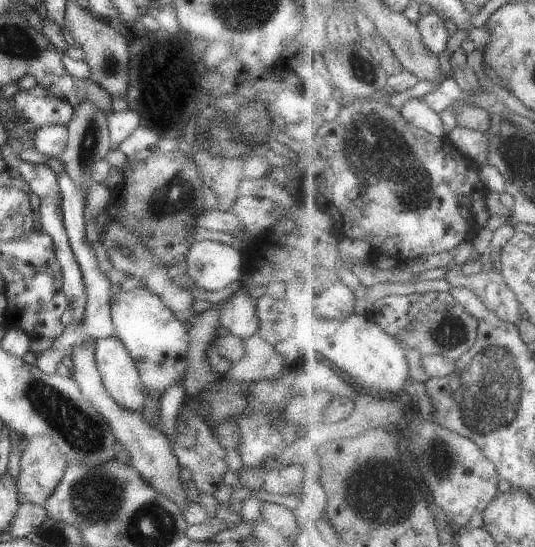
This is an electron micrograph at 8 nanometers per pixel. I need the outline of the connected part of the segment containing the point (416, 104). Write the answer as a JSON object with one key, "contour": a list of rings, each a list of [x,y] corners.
{"contour":[[[423,97],[410,99],[402,106],[401,111],[413,125],[430,131],[439,137],[449,136],[443,117]]]}

